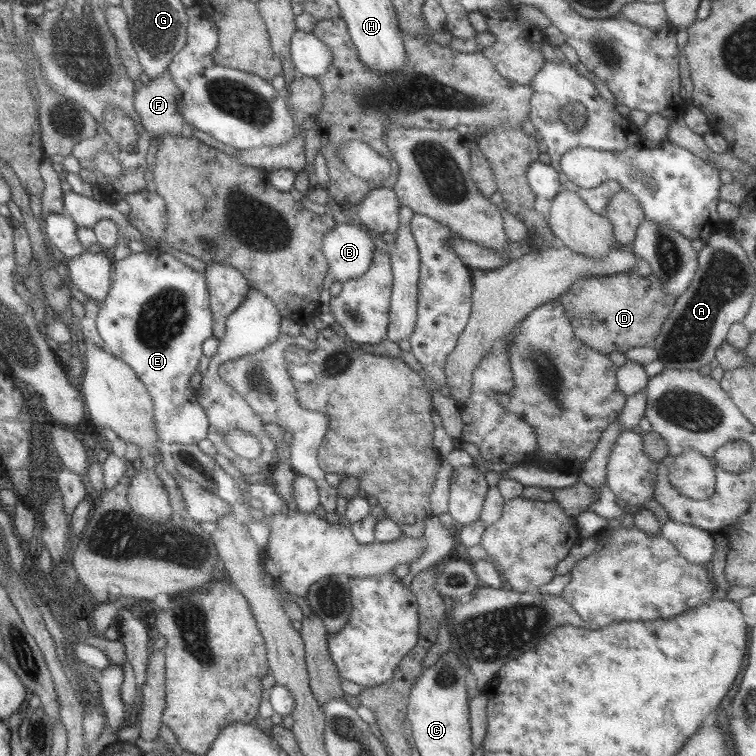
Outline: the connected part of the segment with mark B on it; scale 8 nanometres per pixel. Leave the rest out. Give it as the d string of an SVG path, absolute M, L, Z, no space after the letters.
M336 224L322 239L322 253L335 280L344 283L360 277L371 264L375 250L370 236L351 224Z

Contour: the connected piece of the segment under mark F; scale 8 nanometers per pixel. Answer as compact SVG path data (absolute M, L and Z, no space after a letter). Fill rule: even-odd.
M167 69L135 92L134 110L140 125L154 140L165 135L180 135L184 124L180 114L180 95Z

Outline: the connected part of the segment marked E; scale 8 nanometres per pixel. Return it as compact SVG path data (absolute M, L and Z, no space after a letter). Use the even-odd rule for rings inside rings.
M152 247L140 253L129 253L113 263L111 286L98 307L96 329L103 349L127 363L146 388L153 402L153 428L157 430L158 442L197 444L206 438L209 430L207 415L196 400L196 390L189 388L189 381L201 358L201 344L211 337L211 328L213 317L203 273L175 259L165 249Z

